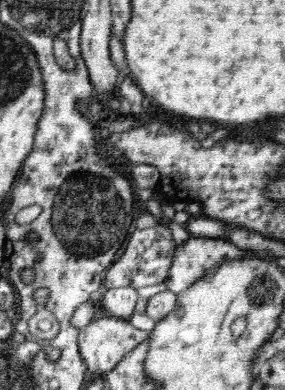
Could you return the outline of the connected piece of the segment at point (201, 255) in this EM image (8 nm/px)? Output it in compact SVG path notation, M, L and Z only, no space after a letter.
M190 236L188 241L176 245L165 280L168 290L179 294L210 268L226 260L238 259L240 249L228 240Z

